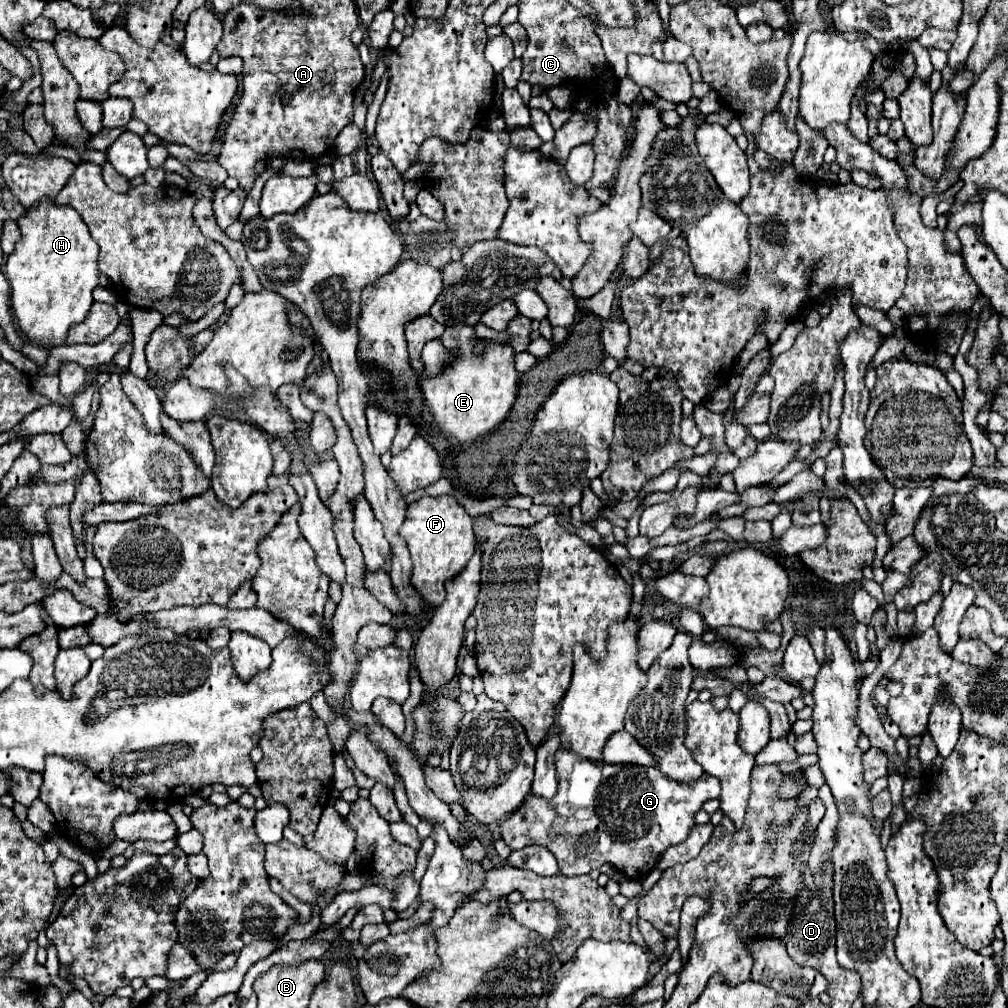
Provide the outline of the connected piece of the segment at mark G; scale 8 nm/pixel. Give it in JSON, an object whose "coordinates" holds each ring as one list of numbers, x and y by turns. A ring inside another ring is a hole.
{"coordinates":[[569,746,555,752,555,772,559,782,557,794,549,800,527,796,499,828,511,850,531,844,549,848,563,876,589,874,589,870,609,862,629,878,645,878,669,846,687,840,703,802,717,798,721,792,719,780,707,774,701,774,691,784,669,780,653,766,587,760,577,756],[629,826,633,826,635,834,629,834],[589,842,597,842,597,846,591,846,597,852,589,854]]}

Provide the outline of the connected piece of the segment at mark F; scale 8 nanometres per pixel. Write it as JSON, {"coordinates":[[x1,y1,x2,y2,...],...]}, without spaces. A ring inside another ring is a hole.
{"coordinates":[[451,494,437,498,425,496,407,508,407,518,401,528,401,536,407,540,413,562,413,588,437,608,445,600,445,582,453,580,475,554,473,518]]}

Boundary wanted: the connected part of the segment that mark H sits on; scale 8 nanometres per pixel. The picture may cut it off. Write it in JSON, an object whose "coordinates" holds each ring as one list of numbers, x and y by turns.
{"coordinates":[[47,196,33,204,17,224,21,238,5,264,13,312,21,332,33,344,43,348,61,346,65,344,69,328,89,316,93,304,91,292,99,286,99,246,73,206,59,206]]}

